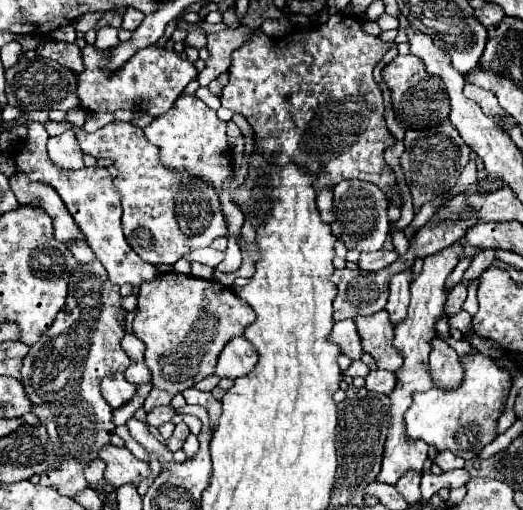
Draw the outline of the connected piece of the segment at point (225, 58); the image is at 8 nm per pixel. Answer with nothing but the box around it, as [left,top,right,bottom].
[199,26,254,86]

